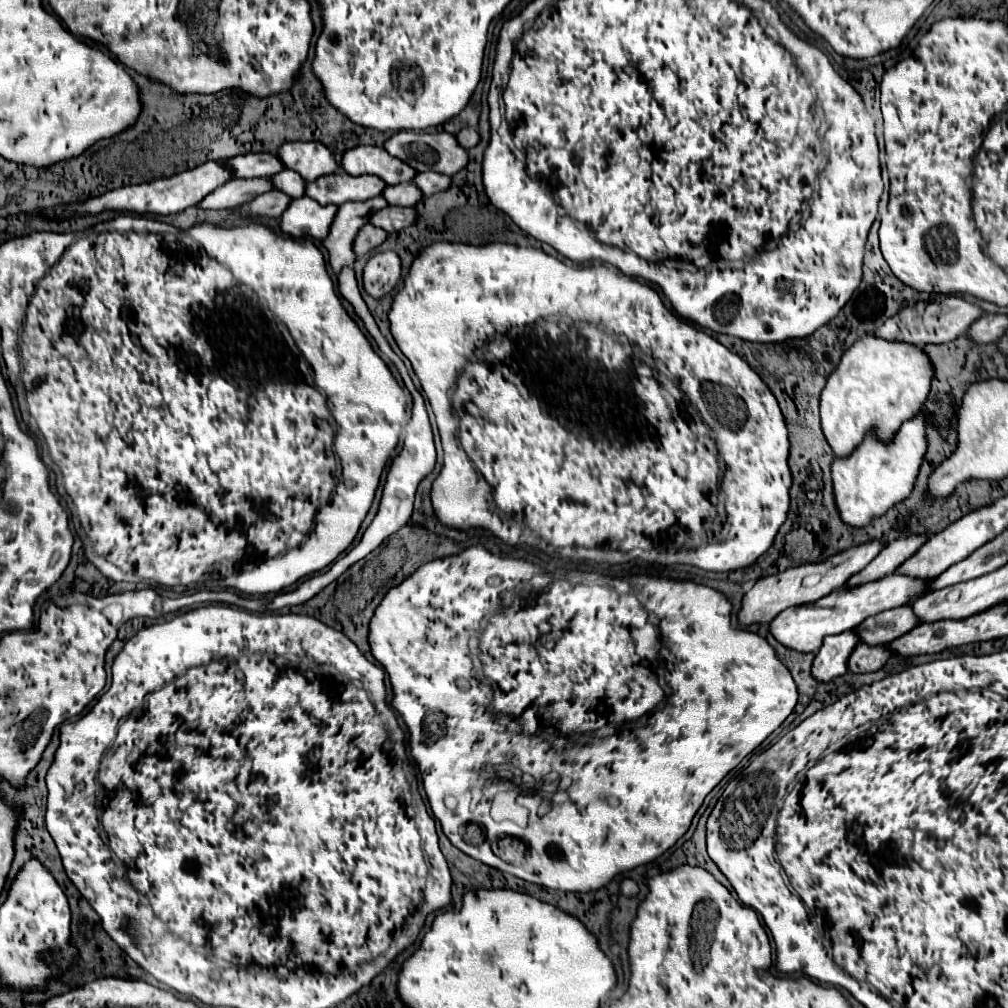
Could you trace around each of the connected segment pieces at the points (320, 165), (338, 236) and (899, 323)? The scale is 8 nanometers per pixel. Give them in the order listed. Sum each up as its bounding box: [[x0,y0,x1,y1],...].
[[276,141,340,181],[322,197,388,273],[874,297,982,345]]

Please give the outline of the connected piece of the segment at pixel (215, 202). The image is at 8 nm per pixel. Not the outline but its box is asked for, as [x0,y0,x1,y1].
[198,179,272,209]

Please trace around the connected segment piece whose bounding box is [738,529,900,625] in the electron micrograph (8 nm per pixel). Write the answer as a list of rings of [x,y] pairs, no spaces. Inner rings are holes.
[[[892,529],[882,543],[864,543],[864,545],[858,545],[858,547],[848,549],[844,553],[832,555],[832,557],[820,561],[820,563],[806,563],[806,565],[790,567],[782,573],[758,579],[754,583],[754,587],[750,591],[746,591],[744,597],[742,597],[742,607],[738,611],[738,623],[740,625],[756,625],[756,623],[768,625],[778,613],[782,613],[788,607],[818,601],[822,595],[828,595],[830,591],[842,587],[846,583],[846,579],[850,579],[854,573],[862,571],[884,549],[886,541],[890,541],[890,537],[894,541],[894,537],[898,537],[898,533],[900,531]]]

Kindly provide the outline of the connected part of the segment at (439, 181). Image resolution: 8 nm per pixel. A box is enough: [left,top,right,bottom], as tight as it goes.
[414,171,450,197]

